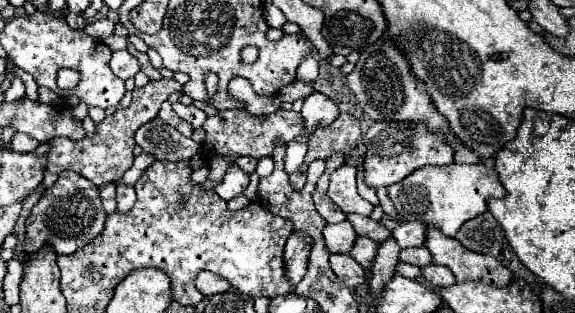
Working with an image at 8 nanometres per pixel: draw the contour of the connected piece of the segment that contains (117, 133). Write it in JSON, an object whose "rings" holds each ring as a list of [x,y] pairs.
{"rings":[[[160,79],[160,81],[150,81],[144,87],[136,87],[132,91],[132,103],[126,109],[116,111],[114,115],[104,117],[104,121],[100,121],[97,125],[96,137],[84,137],[80,141],[72,141],[66,137],[58,137],[54,141],[50,141],[50,151],[48,151],[48,161],[46,161],[46,169],[52,173],[60,173],[64,169],[72,169],[76,173],[80,173],[82,177],[86,177],[88,181],[92,181],[96,187],[104,185],[104,183],[114,183],[118,181],[126,169],[132,167],[134,155],[134,131],[144,125],[146,121],[154,119],[158,115],[158,109],[162,105],[162,101],[166,101],[172,93],[180,91],[182,85],[174,79]]]}

